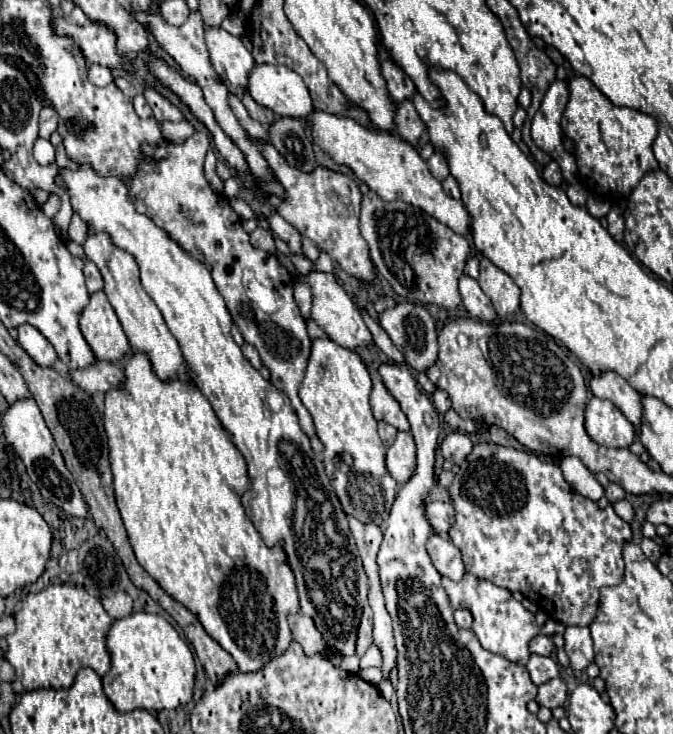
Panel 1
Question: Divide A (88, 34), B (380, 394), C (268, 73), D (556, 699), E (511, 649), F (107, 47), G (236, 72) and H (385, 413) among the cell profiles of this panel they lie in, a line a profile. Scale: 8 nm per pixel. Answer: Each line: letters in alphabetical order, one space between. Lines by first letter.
A F
B H
C
D
E
G

